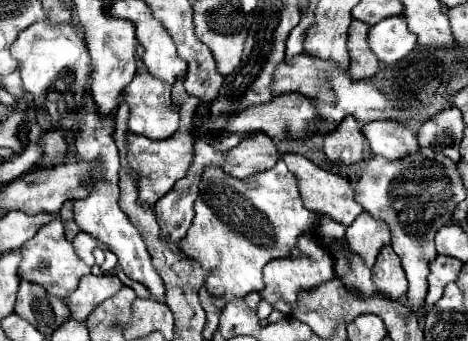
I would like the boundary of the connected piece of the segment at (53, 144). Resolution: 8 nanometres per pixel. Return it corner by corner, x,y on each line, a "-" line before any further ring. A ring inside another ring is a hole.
60,132
44,134
44,166
54,166
62,162
64,152
66,152
66,142
60,136

